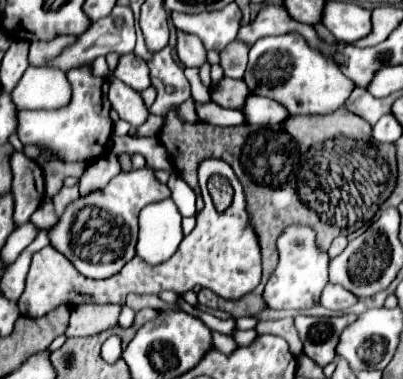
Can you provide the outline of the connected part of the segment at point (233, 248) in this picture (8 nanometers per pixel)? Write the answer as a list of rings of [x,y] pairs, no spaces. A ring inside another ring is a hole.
[[[204,160],[200,164],[198,168],[200,184],[208,184],[212,176],[222,176],[230,182],[230,186],[234,188],[232,204],[224,212],[218,212],[212,198],[204,200],[206,202],[204,210],[196,214],[196,228],[188,236],[184,236],[180,248],[170,260],[158,266],[150,266],[140,256],[134,256],[116,276],[106,280],[94,280],[82,276],[72,266],[72,262],[66,256],[62,256],[54,246],[46,246],[32,254],[32,264],[26,278],[26,290],[18,300],[20,314],[36,318],[68,302],[70,304],[74,302],[74,306],[80,306],[84,302],[124,304],[130,292],[160,294],[162,290],[174,290],[176,294],[184,294],[196,286],[196,288],[210,288],[218,296],[230,300],[238,300],[244,294],[252,292],[260,284],[262,264],[260,264],[258,238],[254,232],[250,232],[242,184],[234,176],[234,170],[222,160]]]

